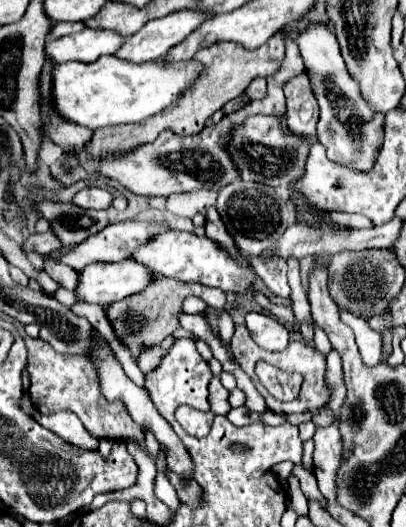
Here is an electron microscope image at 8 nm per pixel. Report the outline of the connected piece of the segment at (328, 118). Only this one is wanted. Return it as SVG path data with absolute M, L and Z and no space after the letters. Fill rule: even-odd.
M310 25L308 31L298 37L298 47L304 57L308 77L312 81L312 91L320 103L318 139L320 143L324 143L328 159L344 167L352 167L354 171L370 171L384 143L384 115L376 115L368 107L368 103L364 103L364 97L356 87L356 79L352 79L352 75L348 75L348 69L344 67L344 59L340 55L336 35L330 33L328 27ZM346 109L358 111L362 117L362 123L360 125L344 123L340 119L340 111L346 111Z

